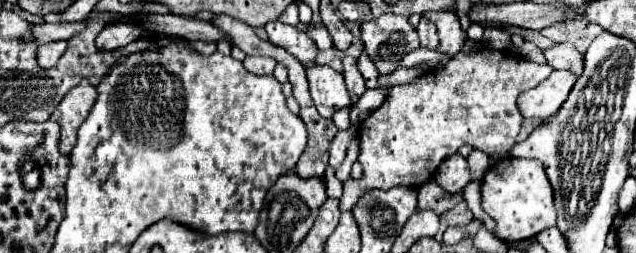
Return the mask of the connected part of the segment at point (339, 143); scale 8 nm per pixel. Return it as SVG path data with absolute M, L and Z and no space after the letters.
M352 125L348 131L340 131L340 133L336 135L336 139L332 141L332 147L330 147L330 169L332 169L332 171L336 171L336 169L342 165L342 161L344 161L344 157L346 157L348 143L350 143L350 139L352 139L354 133L356 133L356 127Z

